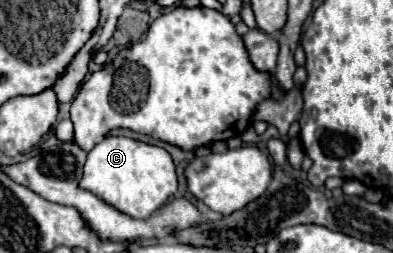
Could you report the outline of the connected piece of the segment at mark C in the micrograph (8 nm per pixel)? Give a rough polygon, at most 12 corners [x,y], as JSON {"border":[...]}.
{"border":[[108,136],[80,188],[144,220],[174,196],[164,148]]}

